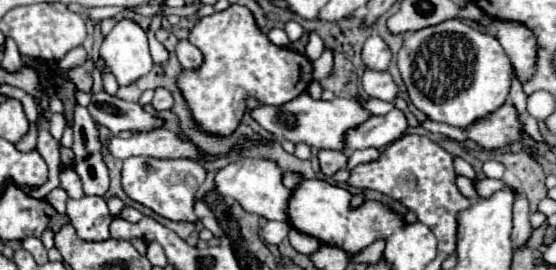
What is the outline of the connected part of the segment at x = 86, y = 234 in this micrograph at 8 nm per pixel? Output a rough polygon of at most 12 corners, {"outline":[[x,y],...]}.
{"outline":[[68,198],[66,214],[82,240],[110,238],[104,198]]}

